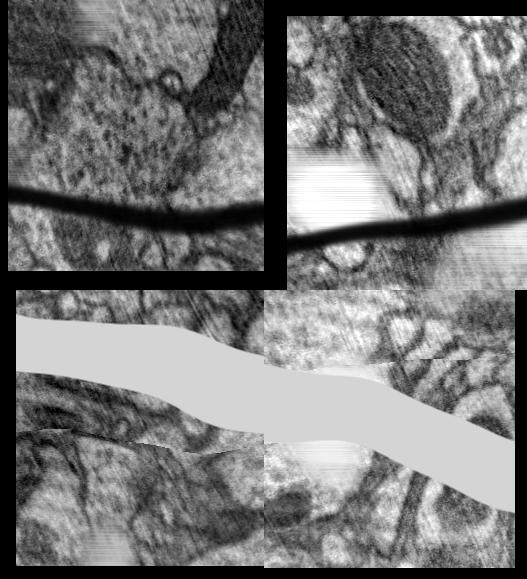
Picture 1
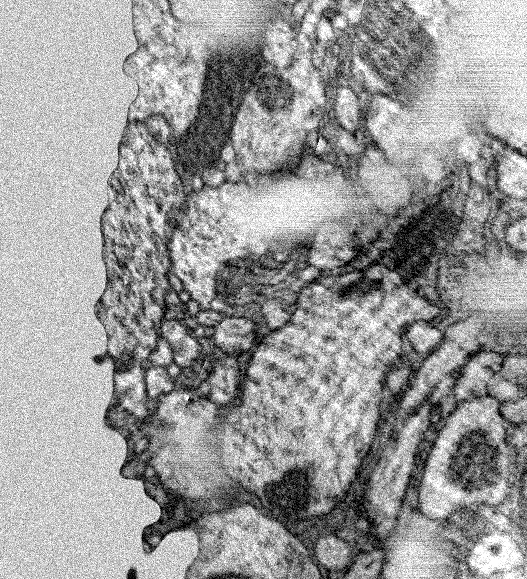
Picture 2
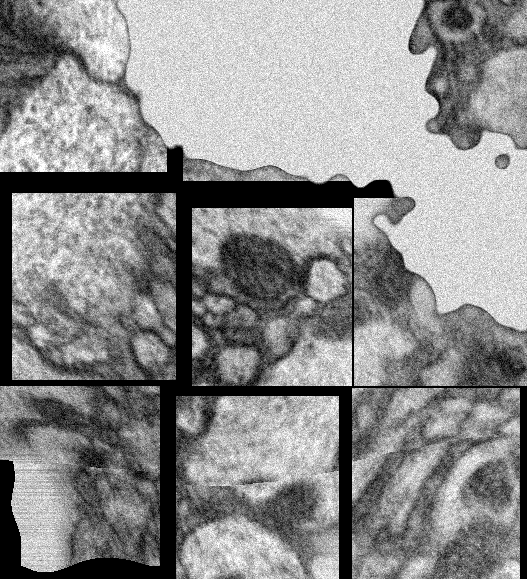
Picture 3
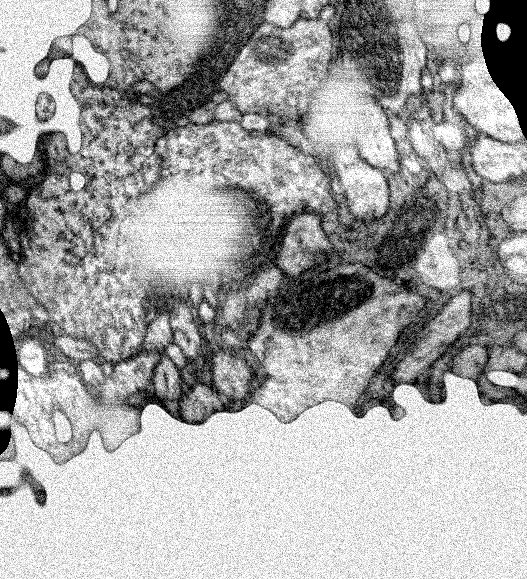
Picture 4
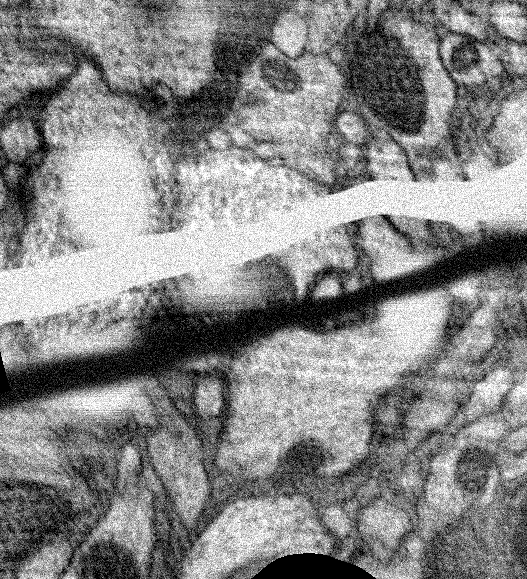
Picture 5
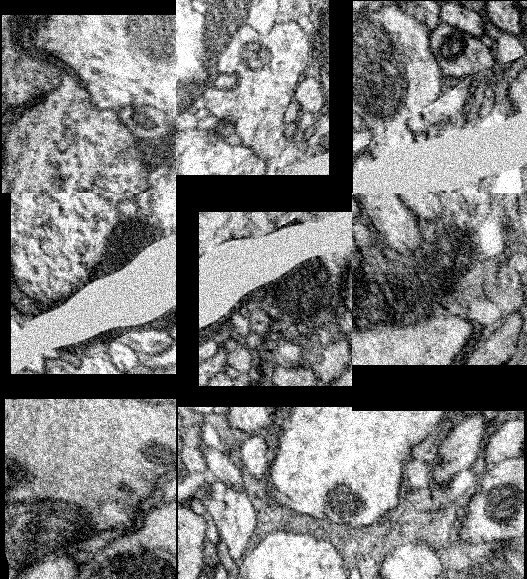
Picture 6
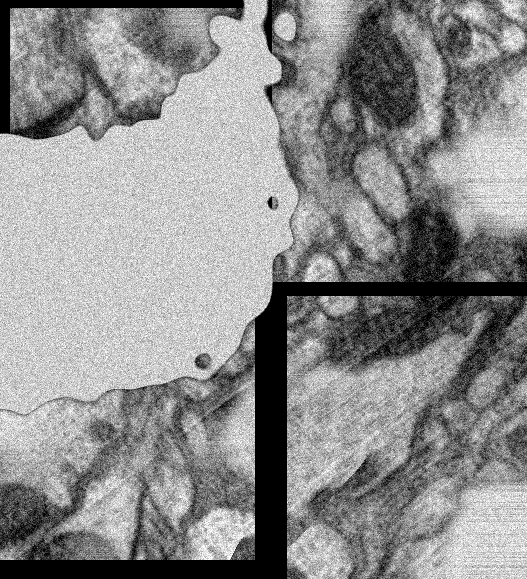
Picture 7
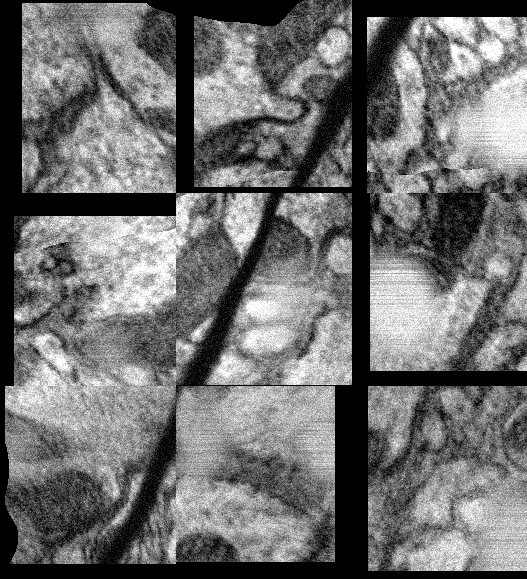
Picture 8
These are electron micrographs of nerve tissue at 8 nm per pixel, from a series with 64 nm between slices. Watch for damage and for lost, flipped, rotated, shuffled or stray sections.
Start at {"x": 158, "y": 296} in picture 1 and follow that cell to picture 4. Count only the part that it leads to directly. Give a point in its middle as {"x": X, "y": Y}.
{"x": 166, "y": 382}

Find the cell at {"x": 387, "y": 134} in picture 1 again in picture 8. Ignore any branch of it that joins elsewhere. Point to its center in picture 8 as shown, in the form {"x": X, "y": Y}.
{"x": 403, "y": 181}

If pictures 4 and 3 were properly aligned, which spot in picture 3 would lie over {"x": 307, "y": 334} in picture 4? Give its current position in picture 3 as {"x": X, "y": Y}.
{"x": 344, "y": 345}

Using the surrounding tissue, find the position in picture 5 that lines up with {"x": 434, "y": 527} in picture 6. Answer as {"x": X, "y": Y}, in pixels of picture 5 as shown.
{"x": 409, "y": 479}

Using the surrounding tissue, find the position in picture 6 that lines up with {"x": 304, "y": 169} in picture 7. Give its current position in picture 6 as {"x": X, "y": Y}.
{"x": 268, "y": 146}

